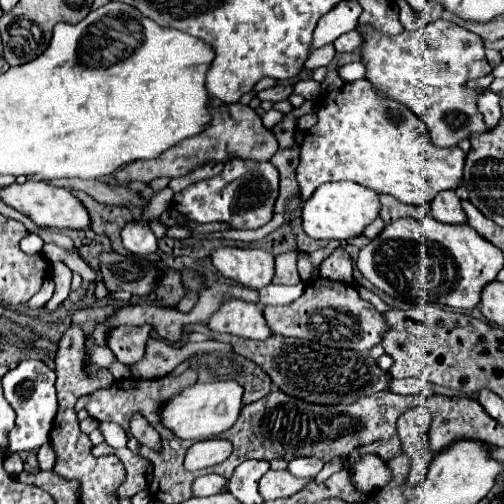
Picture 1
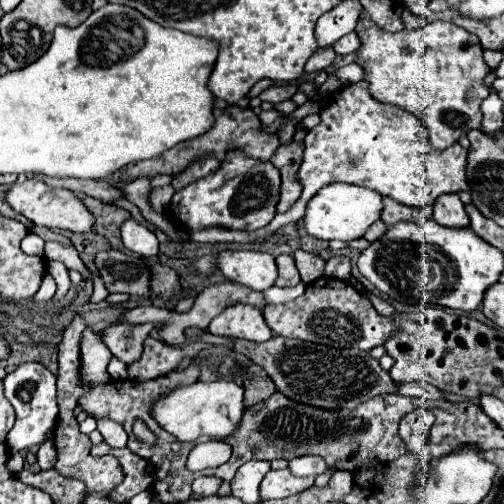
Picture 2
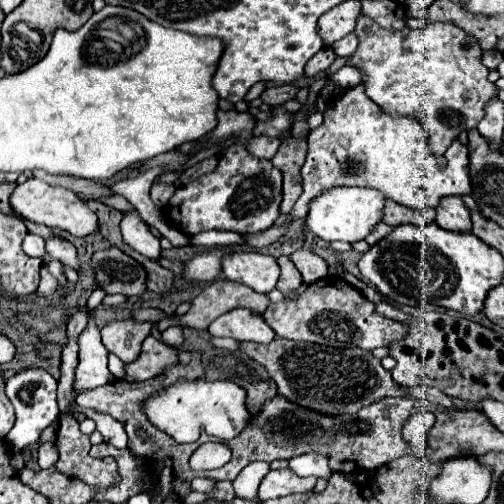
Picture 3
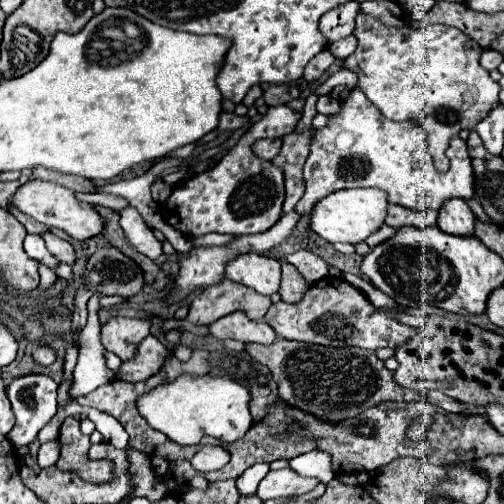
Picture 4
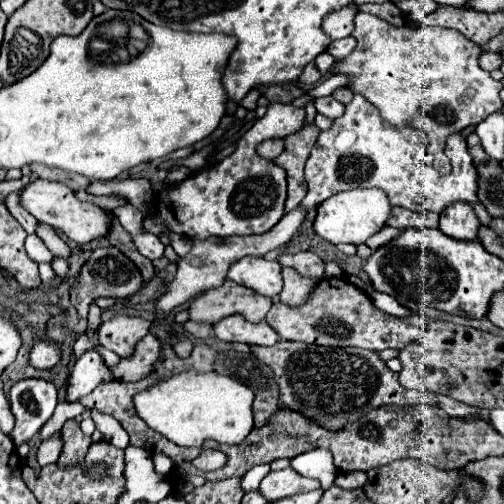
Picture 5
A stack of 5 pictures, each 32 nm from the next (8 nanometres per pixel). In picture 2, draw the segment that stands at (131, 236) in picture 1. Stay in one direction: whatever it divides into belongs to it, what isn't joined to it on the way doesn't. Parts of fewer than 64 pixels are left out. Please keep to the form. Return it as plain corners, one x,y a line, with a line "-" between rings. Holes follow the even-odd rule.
128,218
122,224
122,242
128,250
140,254
140,256
156,256
158,254
158,238
150,230
146,222
140,222
136,218

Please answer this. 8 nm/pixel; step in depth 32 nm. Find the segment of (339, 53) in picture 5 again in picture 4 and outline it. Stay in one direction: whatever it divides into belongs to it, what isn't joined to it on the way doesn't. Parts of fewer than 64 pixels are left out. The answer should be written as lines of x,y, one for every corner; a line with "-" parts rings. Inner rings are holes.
350,34
350,36
346,36
346,38
338,40
338,42
332,42
328,46
328,50
334,54
334,58
344,60
344,58
348,58
356,50
356,38

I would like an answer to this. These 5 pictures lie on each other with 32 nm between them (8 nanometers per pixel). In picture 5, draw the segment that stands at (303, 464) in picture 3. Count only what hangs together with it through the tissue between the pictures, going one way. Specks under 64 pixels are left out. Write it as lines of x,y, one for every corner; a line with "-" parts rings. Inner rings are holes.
316,448
316,450
304,452
296,458
292,458
292,468
302,476
320,480
324,492
330,488
330,484
334,482
336,474
338,474
338,470
332,462
332,452
328,452
324,448

